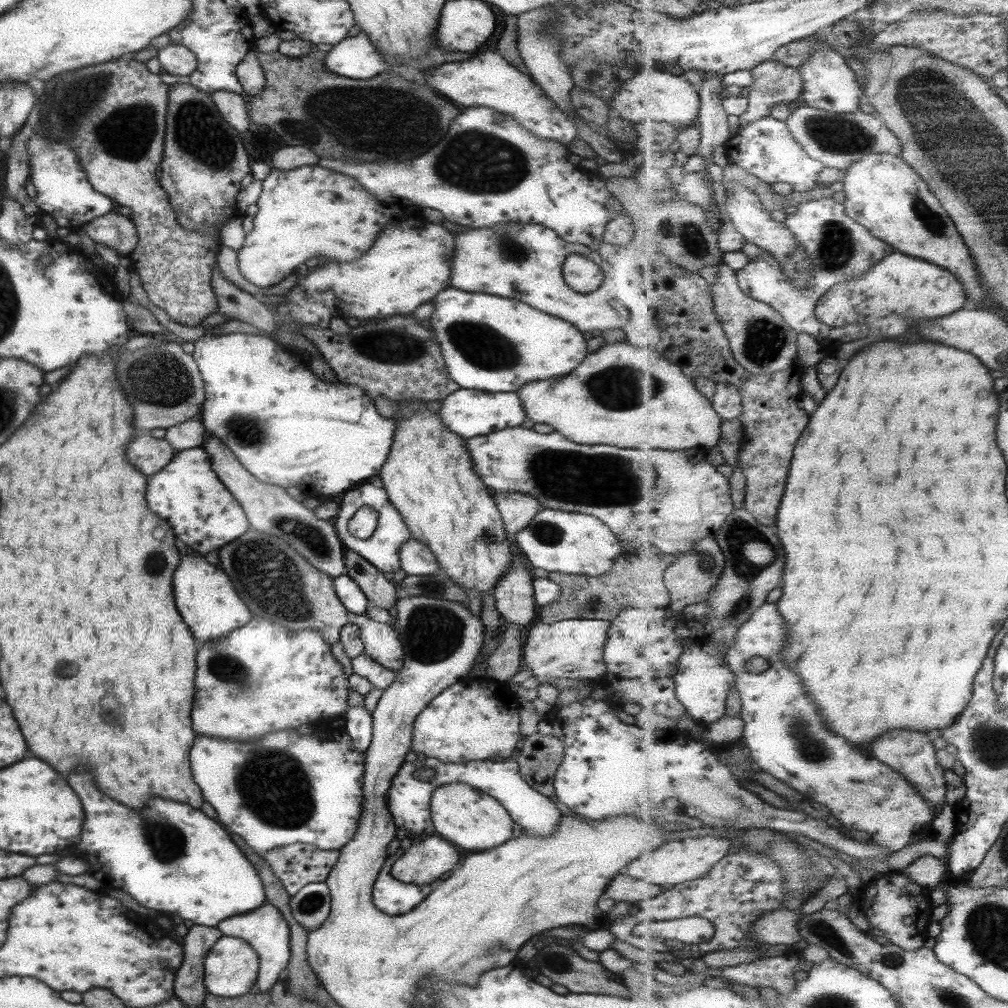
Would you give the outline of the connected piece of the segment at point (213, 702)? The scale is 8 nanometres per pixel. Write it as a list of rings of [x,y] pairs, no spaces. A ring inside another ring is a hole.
[[[253,618],[249,624],[241,626],[239,630],[233,630],[227,638],[221,638],[217,644],[205,641],[205,644],[198,644],[201,650],[198,649],[195,655],[196,671],[194,674],[194,699],[191,706],[191,728],[195,735],[202,734],[203,736],[215,736],[215,738],[226,738],[226,740],[236,740],[237,742],[253,741],[259,739],[270,732],[285,730],[285,728],[297,728],[301,724],[309,723],[311,725],[315,720],[330,718],[337,716],[348,709],[347,706],[347,688],[349,687],[348,677],[343,675],[341,664],[331,655],[330,644],[325,642],[325,639],[316,630],[305,629],[293,632],[279,624],[271,624],[259,618]]]

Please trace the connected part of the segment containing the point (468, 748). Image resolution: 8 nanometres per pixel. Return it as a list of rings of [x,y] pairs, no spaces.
[[[465,677],[455,684],[448,686],[443,690],[436,698],[433,698],[431,702],[417,715],[415,722],[413,722],[413,730],[412,730],[412,743],[410,746],[410,750],[415,752],[416,756],[419,754],[424,754],[425,757],[429,758],[437,758],[439,762],[463,762],[463,760],[495,760],[495,758],[504,758],[507,759],[509,756],[513,756],[517,749],[515,748],[515,744],[517,744],[517,740],[519,740],[519,702],[517,699],[509,692],[507,684],[501,683],[499,681],[494,681],[493,679],[484,677],[479,678],[469,678]]]

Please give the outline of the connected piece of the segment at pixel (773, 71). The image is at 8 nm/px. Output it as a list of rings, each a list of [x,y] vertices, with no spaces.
[[[765,61],[753,70],[755,84],[748,89],[750,105],[747,112],[739,117],[739,126],[731,129],[732,137],[738,135],[750,122],[769,117],[773,107],[800,101],[805,90],[805,79],[799,68],[779,61]]]

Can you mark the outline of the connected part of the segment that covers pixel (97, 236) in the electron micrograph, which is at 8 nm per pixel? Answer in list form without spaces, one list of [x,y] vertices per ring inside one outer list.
[[[119,212],[104,214],[86,222],[81,228],[93,242],[112,248],[119,256],[127,256],[137,244],[138,236],[130,217]]]

